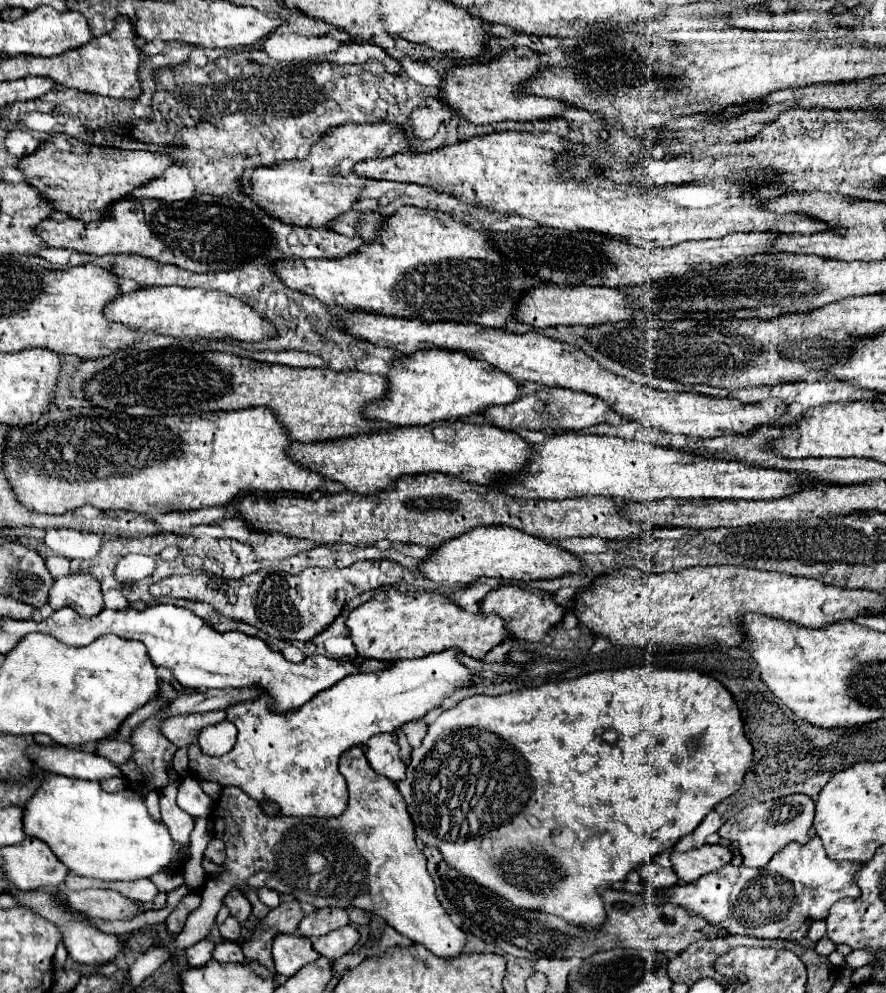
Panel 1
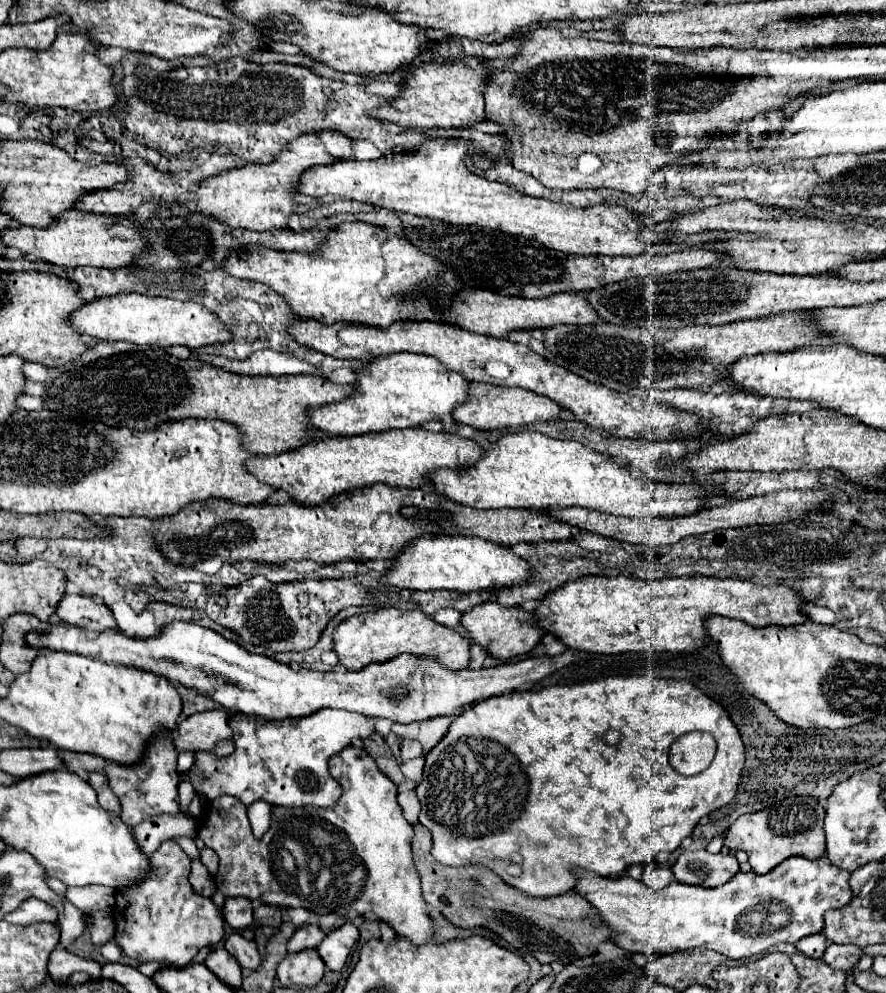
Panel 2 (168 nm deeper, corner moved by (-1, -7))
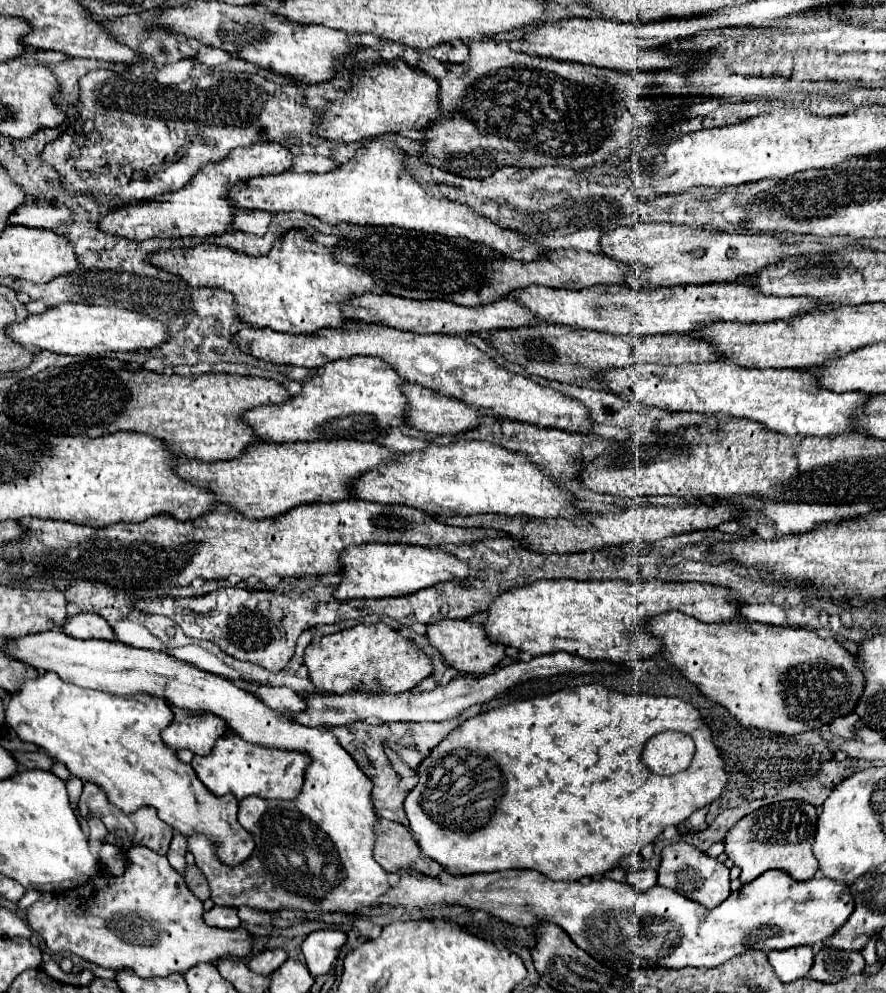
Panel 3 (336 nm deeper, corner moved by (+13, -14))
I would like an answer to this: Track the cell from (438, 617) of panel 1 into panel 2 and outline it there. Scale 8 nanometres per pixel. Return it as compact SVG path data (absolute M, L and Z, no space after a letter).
M381 607L375 611L349 617L337 627L333 649L339 655L339 663L345 665L349 671L359 671L369 663L391 661L401 653L431 655L443 659L447 667L455 667L455 669L467 669L471 661L471 641L459 635L455 629L433 621L431 615L419 609L401 611L395 607Z

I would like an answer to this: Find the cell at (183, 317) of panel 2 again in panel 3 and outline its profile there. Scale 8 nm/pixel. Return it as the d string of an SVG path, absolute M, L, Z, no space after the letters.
M57 304L47 308L43 314L31 314L21 322L5 328L5 334L25 346L49 350L55 354L105 354L105 352L127 352L127 350L151 350L165 342L165 326L161 322L115 306L85 306L85 304Z

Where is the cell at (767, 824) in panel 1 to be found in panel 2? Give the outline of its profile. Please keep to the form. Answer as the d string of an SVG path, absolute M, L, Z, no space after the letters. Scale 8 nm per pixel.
M811 797L785 799L759 813L739 817L725 833L725 847L733 851L745 849L753 871L765 875L793 855L801 855L807 859L821 857L825 853L823 817L825 817L825 809L819 805L819 801Z

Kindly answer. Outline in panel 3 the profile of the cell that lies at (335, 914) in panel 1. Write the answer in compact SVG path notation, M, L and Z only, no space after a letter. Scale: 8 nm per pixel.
M273 948L273 950L265 950L257 956L253 956L249 962L247 962L247 968L253 970L255 974L271 974L273 970L277 970L283 962L287 960L287 952L283 948Z

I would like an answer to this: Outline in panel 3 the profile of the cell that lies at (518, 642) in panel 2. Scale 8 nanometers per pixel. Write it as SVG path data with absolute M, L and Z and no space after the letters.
M441 620L441 622L429 624L427 626L427 640L437 652L441 652L447 666L451 666L463 674L473 674L473 676L487 674L505 656L503 654L505 648L501 644L491 644L489 638L485 636L485 630L481 624L471 624L465 620Z

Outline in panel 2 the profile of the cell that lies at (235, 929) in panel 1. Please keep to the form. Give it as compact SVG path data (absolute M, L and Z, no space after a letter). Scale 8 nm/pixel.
M233 933L229 937L225 937L225 949L239 961L239 965L247 971L255 971L255 967L259 967L261 963L261 955L257 951L255 941L247 941L243 939L239 933Z

